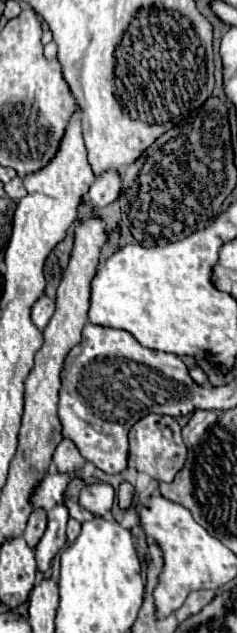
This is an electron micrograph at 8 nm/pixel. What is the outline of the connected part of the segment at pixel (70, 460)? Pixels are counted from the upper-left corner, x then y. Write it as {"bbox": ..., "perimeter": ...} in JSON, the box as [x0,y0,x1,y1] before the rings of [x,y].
{"bbox":[53,440,85,472],"perimeter":[[[61,440],[53,452],[53,462],[57,472],[79,472],[85,464],[85,458],[79,454],[77,446],[71,440]]]}

